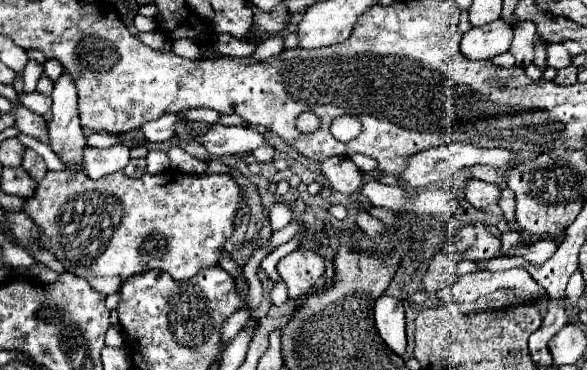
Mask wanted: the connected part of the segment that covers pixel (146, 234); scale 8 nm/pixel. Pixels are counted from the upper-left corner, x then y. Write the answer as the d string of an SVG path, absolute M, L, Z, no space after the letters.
M48 171L46 177L40 181L36 197L32 197L32 199L28 199L24 203L24 211L28 215L32 215L32 219L36 219L36 223L40 223L40 227L44 227L44 243L48 243L48 251L52 251L56 255L56 259L66 267L68 273L84 277L96 291L100 291L104 295L110 295L110 293L116 293L122 287L122 283L128 281L130 277L140 275L140 273L150 271L150 269L164 271L164 273L172 275L174 281L184 281L184 279L192 279L194 275L198 275L200 269L216 267L220 251L222 251L224 243L230 239L230 235L234 231L232 229L234 215L240 209L242 201L244 201L244 205L248 205L246 191L230 175L190 175L190 173L182 173L182 171L172 171L172 173L166 171L166 173L160 173L160 175L146 173L140 179L132 179L132 177L126 177L124 171L116 171L116 173L110 173L110 175L100 177L100 179L94 181L94 179L86 177L84 173L72 175L68 171Z

